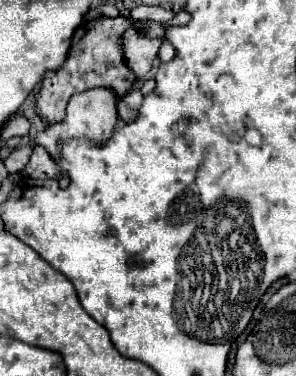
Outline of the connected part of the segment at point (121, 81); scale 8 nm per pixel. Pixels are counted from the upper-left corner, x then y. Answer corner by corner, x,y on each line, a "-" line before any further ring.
94,18
88,22
82,22
74,36
72,36
72,48
70,54
64,62
62,68
46,72
44,80
42,80
42,88
36,94
36,112
42,116
42,120
46,124
54,124
60,122
64,118
64,108
70,100
70,96
96,88
96,86
106,86
106,88
114,88
114,92
118,94
118,98
122,98
126,94
126,90
134,84
136,76
134,72
126,66
124,58
122,58
122,50
118,46
118,38
122,36
124,28
128,28
130,22
126,22
126,26
118,26
118,18

